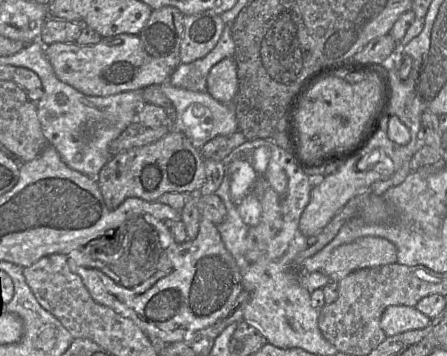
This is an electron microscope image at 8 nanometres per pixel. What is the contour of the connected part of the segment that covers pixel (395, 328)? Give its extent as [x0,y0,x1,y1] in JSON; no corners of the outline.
[380,305,431,336]

